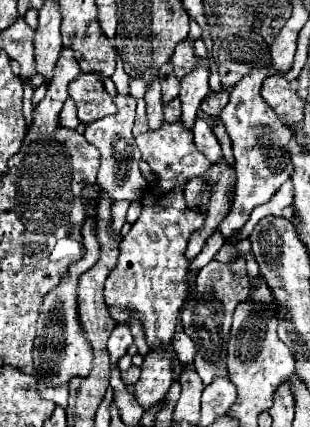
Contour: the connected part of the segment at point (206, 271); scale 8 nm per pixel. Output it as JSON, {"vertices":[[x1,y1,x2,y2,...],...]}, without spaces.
{"vertices":[[237,255,235,261,221,263,217,265,205,265,193,283,193,291,187,297,187,303,183,305,181,311,181,321,185,333,195,341,197,355,195,355,195,369,203,383,211,383,213,377,227,375,227,337,229,337,229,327,233,319,233,311,239,301,249,299,249,281,247,281,247,269,245,269,245,257]]}

